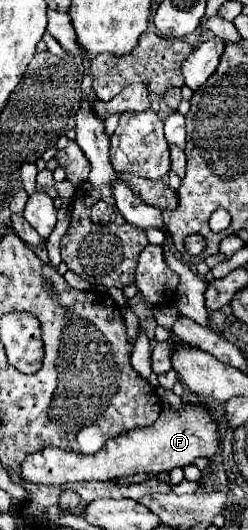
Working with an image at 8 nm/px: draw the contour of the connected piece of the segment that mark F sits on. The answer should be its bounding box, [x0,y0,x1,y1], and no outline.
[20,404,220,484]

